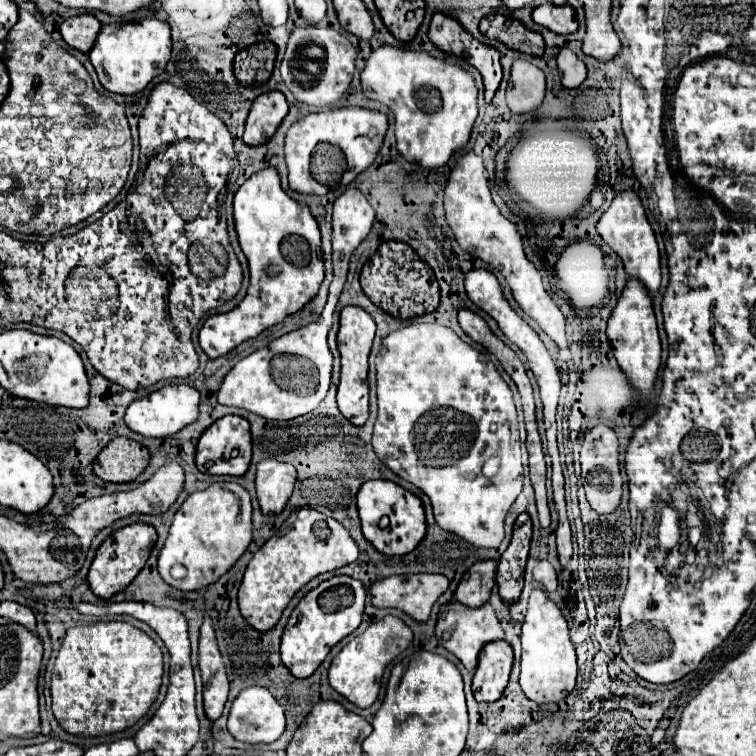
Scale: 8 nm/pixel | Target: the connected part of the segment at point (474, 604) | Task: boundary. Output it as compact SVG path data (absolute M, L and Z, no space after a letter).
M496 560L476 562L460 580L454 598L470 608L478 608L488 602L496 578Z

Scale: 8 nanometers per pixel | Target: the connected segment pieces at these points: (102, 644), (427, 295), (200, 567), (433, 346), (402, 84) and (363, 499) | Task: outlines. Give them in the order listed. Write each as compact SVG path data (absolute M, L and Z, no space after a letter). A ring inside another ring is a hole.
M96 622L70 628L56 656L50 692L52 712L70 734L100 736L124 730L142 718L162 684L162 650L130 622Z
M382 242L374 256L364 264L360 284L364 294L380 310L388 312L398 320L410 320L434 312L440 302L440 290L432 268L404 242Z
M212 482L208 488L190 494L174 514L168 538L158 556L158 572L164 582L178 590L200 590L216 582L244 554L252 540L250 494L236 482ZM182 564L188 574L182 580L170 576L170 568Z
M410 324L390 332L376 358L376 370L378 420L374 424L372 446L378 458L432 500L434 518L440 528L458 534L478 548L498 548L504 538L504 518L520 494L524 478L510 386L492 362L484 362L476 348L462 342L454 330L442 324ZM492 456L498 456L500 470L494 478L482 478L480 468ZM420 470L434 470L434 474L422 474ZM466 474L474 474L474 480L468 480Z
M380 46L370 54L360 78L362 78L364 96L386 104L394 112L398 152L408 162L420 164L422 168L440 168L448 164L448 160L452 158L456 150L462 150L468 144L474 120L478 116L478 104L476 104L478 88L474 84L474 78L464 68L446 64L424 52L412 52L412 50L402 50L394 46Z
M368 480L358 490L358 508L360 508L360 522L362 522L362 534L374 544L376 550L388 556L402 556L412 552L418 542L426 534L426 518L424 508L418 496L414 496L410 490L404 490L402 486L390 482L390 480ZM388 516L390 526L380 528L380 518Z

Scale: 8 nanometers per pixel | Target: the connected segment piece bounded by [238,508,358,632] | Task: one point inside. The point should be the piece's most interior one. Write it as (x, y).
(287, 561)

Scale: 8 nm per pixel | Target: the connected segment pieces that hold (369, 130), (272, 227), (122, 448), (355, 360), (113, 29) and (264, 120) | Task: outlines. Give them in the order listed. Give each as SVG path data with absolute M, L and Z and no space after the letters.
M334 108L328 112L308 114L300 122L292 124L286 134L286 164L288 164L288 182L294 192L300 194L318 194L324 196L328 192L328 186L322 186L312 178L310 172L310 156L314 148L322 142L338 146L342 152L346 152L346 184L350 184L360 172L364 172L376 158L378 150L382 148L384 134L388 130L388 118L382 112L366 110L366 108Z
M274 168L252 174L234 194L234 224L242 252L250 264L250 286L244 300L226 314L210 316L200 330L200 346L208 358L220 358L244 340L280 324L310 302L324 280L320 230L308 206L294 202L282 188Z
M114 438L94 460L94 474L106 482L130 482L136 480L148 466L150 454L136 440Z
M346 306L340 312L340 330L338 330L338 350L342 354L342 372L340 372L340 384L338 384L338 408L344 418L348 418L352 424L362 426L368 420L368 354L372 348L376 324L372 316L358 308L358 306Z
M144 20L138 24L108 24L100 30L90 56L100 84L114 94L142 92L152 78L166 70L170 58L170 26L162 20Z
M268 92L258 96L246 120L244 142L248 146L262 146L264 142L268 142L268 138L274 136L286 114L288 104L282 92Z

